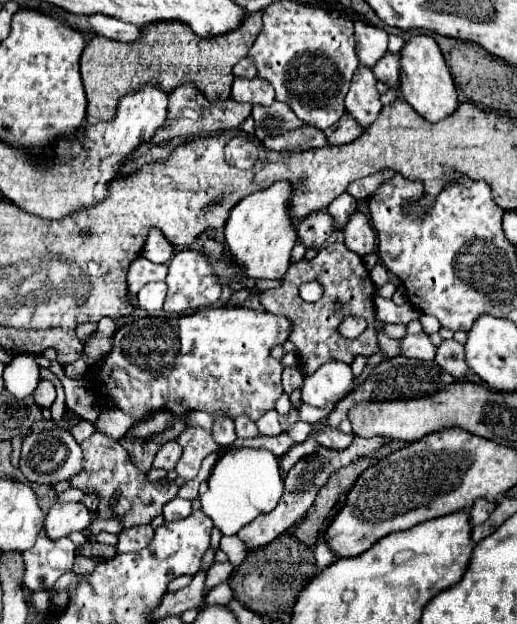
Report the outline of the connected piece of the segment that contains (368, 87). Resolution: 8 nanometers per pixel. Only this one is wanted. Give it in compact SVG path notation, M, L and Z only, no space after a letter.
M358 68L350 90L346 94L346 112L356 120L356 124L366 130L380 114L380 92L376 90L376 78L370 68Z

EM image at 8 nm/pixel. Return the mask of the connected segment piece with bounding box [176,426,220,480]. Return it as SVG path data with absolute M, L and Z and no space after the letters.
M190 426L190 428L186 428L186 430L180 434L178 442L182 444L184 452L182 452L182 458L178 460L176 470L178 470L178 476L182 476L182 478L186 478L186 480L196 478L202 460L204 460L208 454L220 450L220 446L214 442L212 434L210 434L208 430L204 430L204 428L200 428L200 426L196 426L196 428Z

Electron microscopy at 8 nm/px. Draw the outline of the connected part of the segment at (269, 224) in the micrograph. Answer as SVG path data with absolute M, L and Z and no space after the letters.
M276 182L266 190L246 196L230 210L230 218L224 226L226 250L242 276L252 280L276 280L286 274L290 250L296 244L296 224L288 212L290 192L290 184Z

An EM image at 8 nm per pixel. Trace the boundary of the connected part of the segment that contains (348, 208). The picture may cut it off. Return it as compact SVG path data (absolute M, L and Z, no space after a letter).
M340 194L330 206L328 206L328 214L332 216L332 226L334 226L334 232L342 230L350 216L356 212L356 200L350 196L350 194Z

